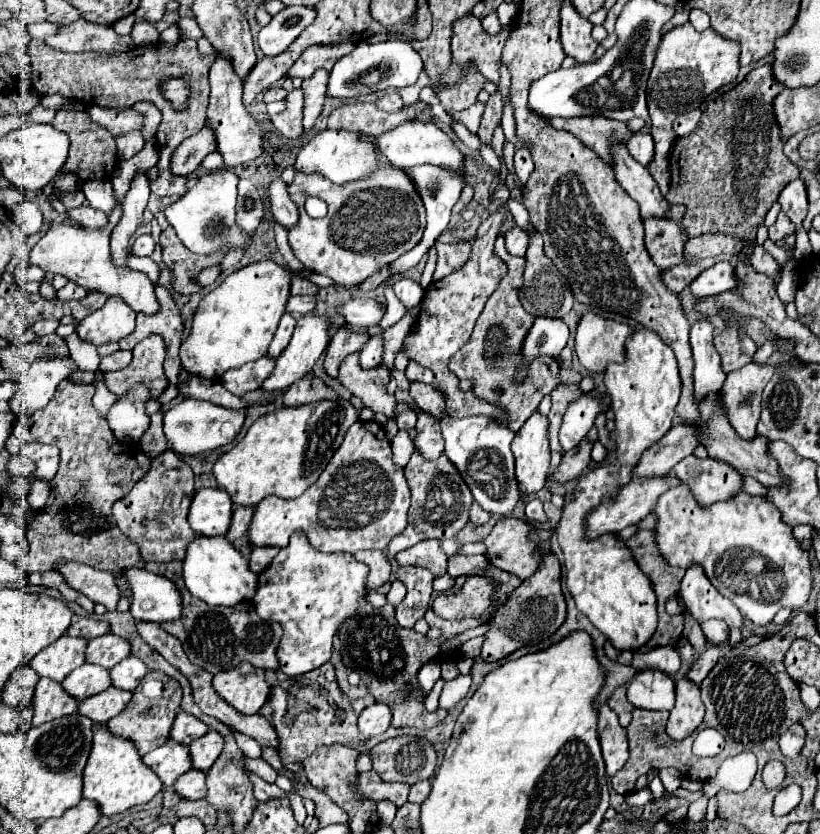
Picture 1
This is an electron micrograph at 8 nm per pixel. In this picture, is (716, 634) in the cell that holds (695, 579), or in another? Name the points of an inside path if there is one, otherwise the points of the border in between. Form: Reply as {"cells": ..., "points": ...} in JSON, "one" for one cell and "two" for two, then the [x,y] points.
{"cells":"two","points":[[701,624],[704,621],[709,621],[710,619],[721,619],[729,625],[729,628]]}

